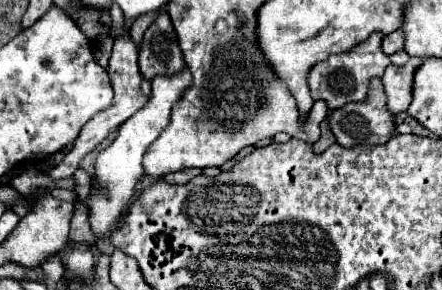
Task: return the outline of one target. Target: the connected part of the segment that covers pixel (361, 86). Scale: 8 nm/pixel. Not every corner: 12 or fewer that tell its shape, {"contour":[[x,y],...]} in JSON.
{"contour":[[382,34],[328,56],[308,76],[330,110],[362,102],[390,58]]}

